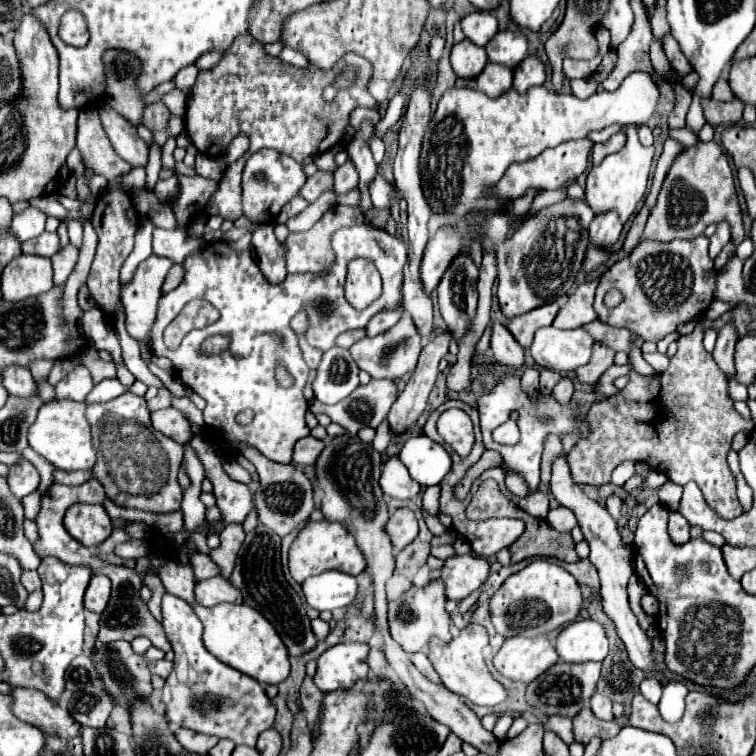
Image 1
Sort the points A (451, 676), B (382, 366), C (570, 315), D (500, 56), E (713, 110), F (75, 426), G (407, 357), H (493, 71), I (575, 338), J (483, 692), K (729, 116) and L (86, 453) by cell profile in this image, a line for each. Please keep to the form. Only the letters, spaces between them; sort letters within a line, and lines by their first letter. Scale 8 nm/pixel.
A J
B G
C
D
E K
F L
H
I

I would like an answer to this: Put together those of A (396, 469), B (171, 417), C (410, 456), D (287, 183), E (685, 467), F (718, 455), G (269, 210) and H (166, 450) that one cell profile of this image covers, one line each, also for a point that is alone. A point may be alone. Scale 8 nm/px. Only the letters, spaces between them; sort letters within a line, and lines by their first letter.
A
B
C
D G
E F
H

